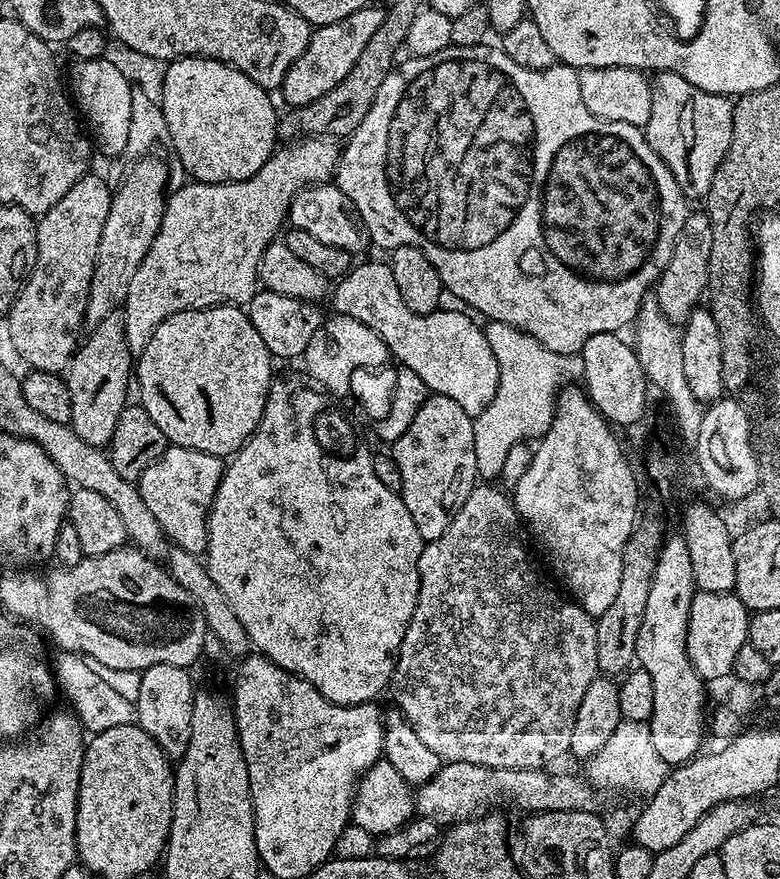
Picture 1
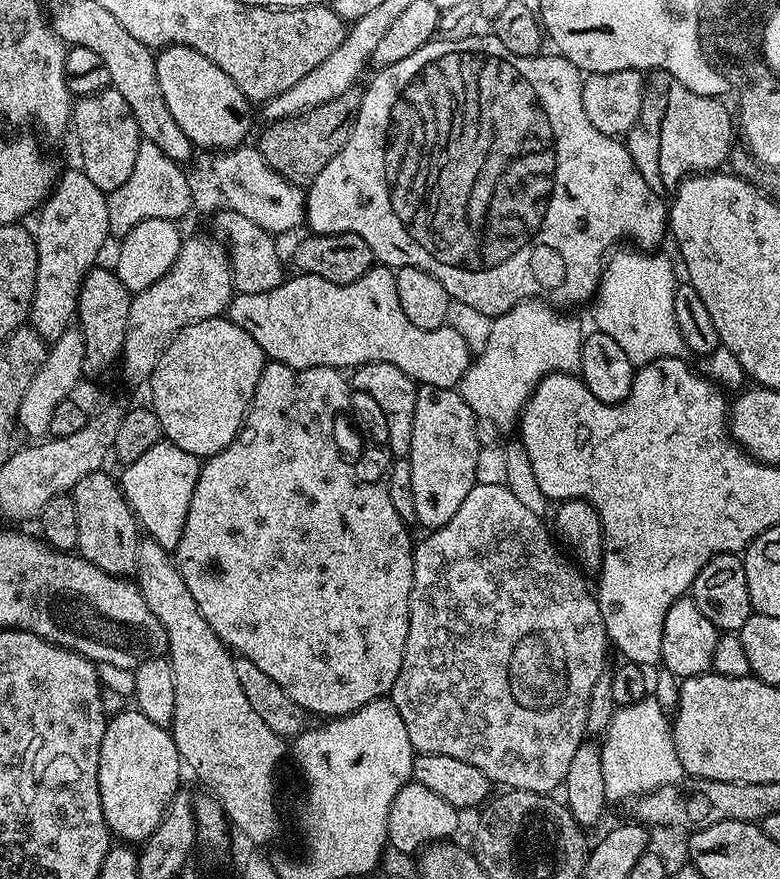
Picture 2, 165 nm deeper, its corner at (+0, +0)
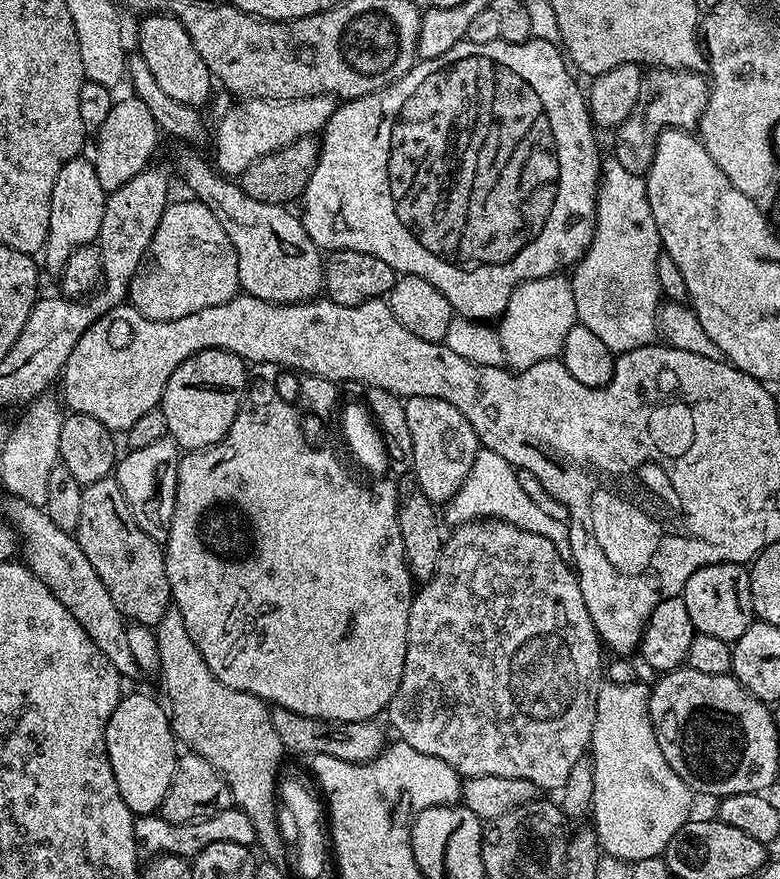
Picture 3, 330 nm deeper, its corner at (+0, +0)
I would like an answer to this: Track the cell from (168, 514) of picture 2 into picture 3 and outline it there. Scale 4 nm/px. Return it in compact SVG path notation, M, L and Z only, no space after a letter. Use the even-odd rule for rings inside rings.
M165 438L150 446L131 449L127 454L125 460L123 457L115 465L114 478L120 483L122 494L137 522L143 528L156 530L160 523L163 525L171 517L176 505L176 469L181 458L178 445L175 440Z

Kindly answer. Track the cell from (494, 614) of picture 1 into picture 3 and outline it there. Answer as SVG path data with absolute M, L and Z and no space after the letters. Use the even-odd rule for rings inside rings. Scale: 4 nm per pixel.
M477 518L459 525L453 532L456 533L453 536L451 533L444 541L434 574L415 589L412 597L406 666L402 670L402 682L398 682L398 690L386 709L386 717L403 743L414 746L414 750L422 750L422 754L442 758L442 762L459 772L461 777L526 778L526 782L534 782L538 790L559 790L570 775L574 762L589 751L596 717L596 699L602 683L600 635L594 630L590 610L586 610L580 580L573 565L556 549L550 538L522 530L509 520Z

